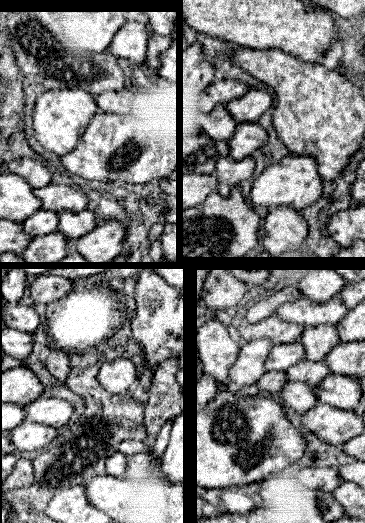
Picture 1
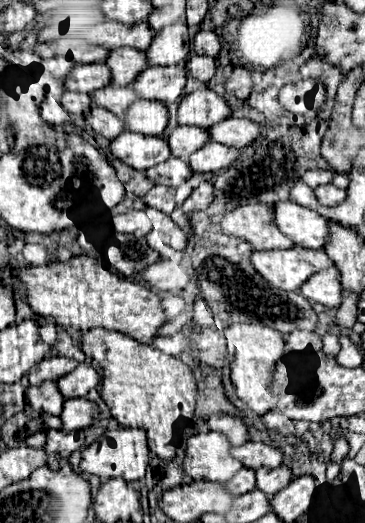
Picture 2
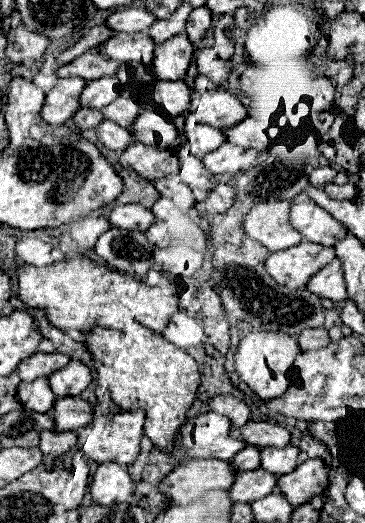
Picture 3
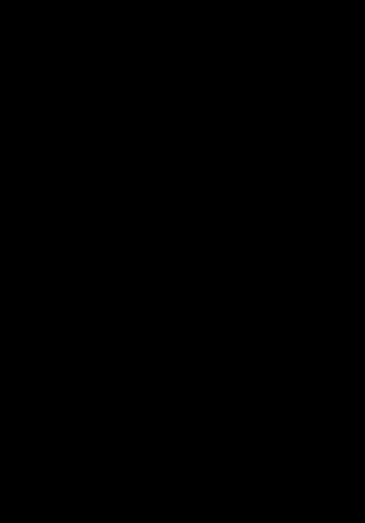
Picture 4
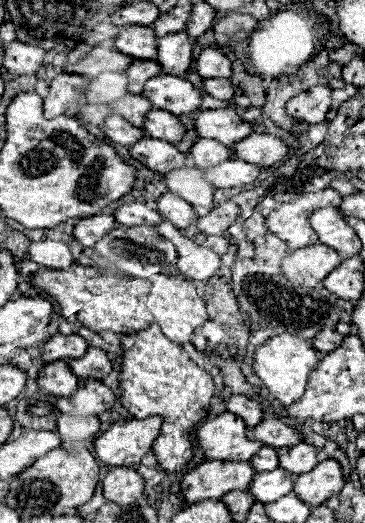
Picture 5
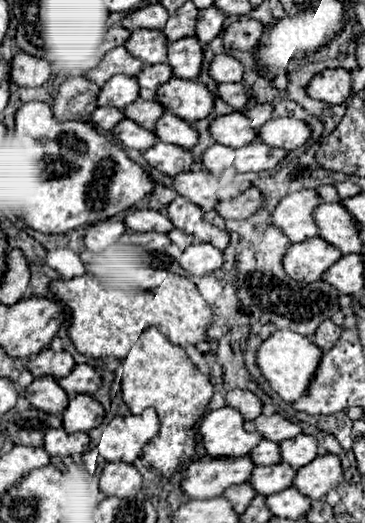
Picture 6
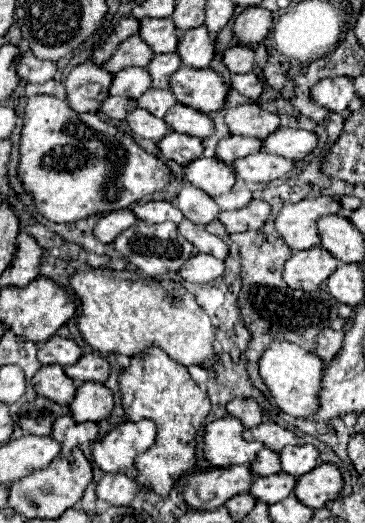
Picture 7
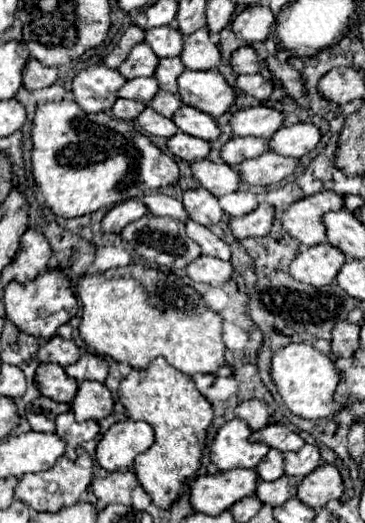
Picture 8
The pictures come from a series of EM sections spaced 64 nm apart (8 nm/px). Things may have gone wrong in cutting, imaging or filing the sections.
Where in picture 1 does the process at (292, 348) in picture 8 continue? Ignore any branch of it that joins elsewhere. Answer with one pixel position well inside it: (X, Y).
(60, 116)

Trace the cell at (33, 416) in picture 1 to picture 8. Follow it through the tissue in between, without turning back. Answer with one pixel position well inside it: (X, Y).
(296, 141)

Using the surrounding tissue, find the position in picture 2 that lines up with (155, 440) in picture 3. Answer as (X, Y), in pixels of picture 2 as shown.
(161, 457)

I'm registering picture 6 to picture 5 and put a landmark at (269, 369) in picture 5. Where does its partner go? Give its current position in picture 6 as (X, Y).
(265, 364)

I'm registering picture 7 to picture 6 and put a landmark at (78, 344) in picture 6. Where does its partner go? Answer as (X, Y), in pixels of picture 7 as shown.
(83, 333)

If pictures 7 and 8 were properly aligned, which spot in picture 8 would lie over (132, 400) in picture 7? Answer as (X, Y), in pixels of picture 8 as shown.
(127, 401)

